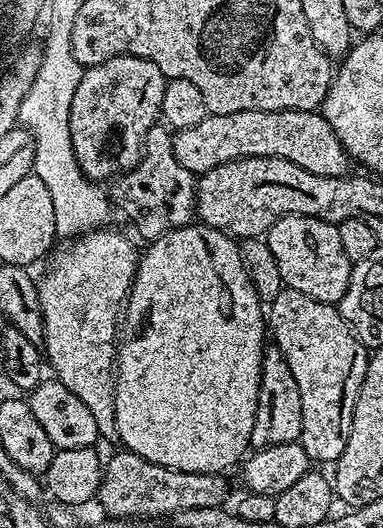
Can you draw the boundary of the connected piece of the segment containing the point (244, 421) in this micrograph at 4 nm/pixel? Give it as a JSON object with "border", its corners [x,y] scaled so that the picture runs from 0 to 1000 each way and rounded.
{"border":[[[530,422],[478,426],[405,451],[386,473],[363,481],[345,547],[334,553],[319,600],[319,636],[303,655],[303,818],[324,833],[321,848],[358,858],[392,877],[465,892],[582,898],[616,871],[650,856],[653,816],[663,816],[663,778],[674,771],[674,733],[684,703],[684,672],[695,659],[695,585],[642,521],[627,489],[624,462],[593,441],[554,434]]]}

